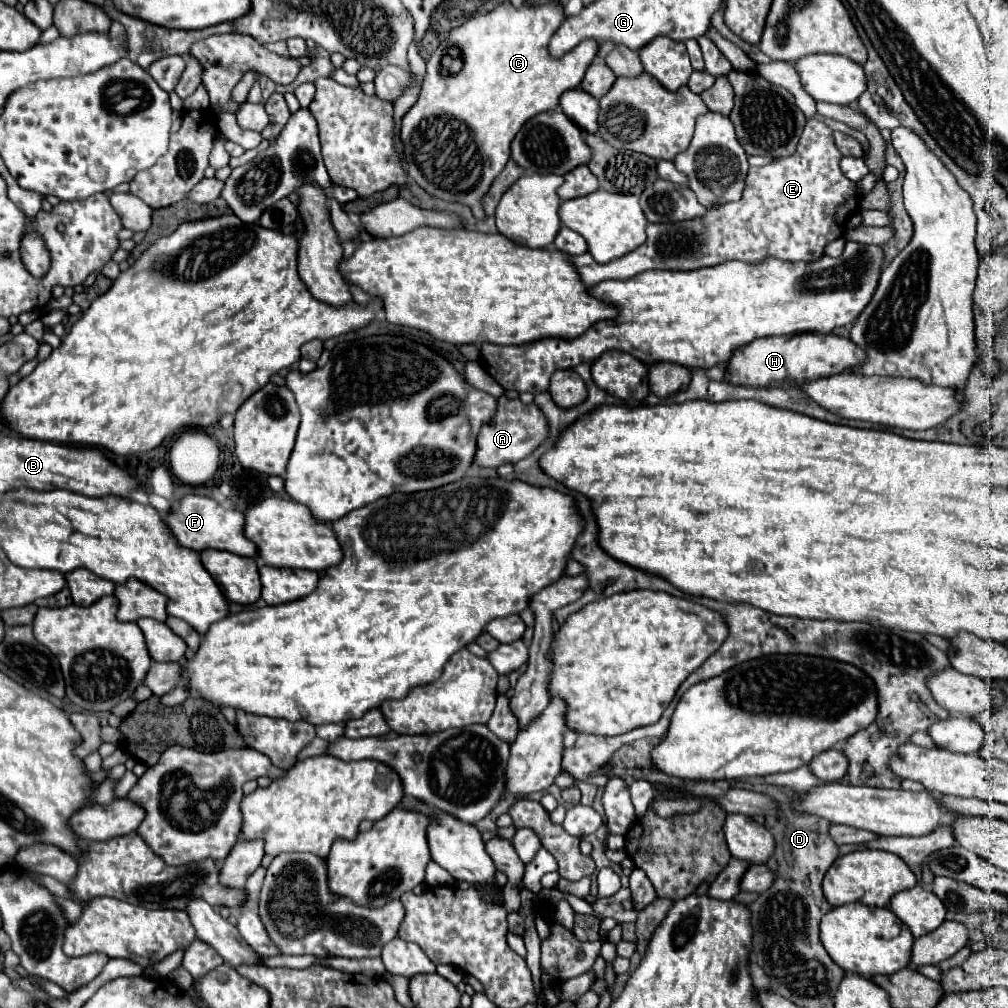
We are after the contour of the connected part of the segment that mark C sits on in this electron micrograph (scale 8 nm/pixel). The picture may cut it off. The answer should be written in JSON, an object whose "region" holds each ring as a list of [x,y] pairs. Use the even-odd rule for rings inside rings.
{"region":[[[509,2],[497,6],[493,12],[467,20],[459,30],[453,30],[447,40],[439,44],[427,62],[427,74],[421,86],[419,104],[415,102],[401,124],[403,156],[409,176],[431,196],[445,202],[467,204],[475,218],[483,218],[481,196],[487,194],[491,182],[505,168],[511,156],[511,140],[519,128],[535,114],[553,110],[559,106],[559,96],[581,84],[587,66],[597,54],[597,42],[581,42],[575,50],[563,58],[551,58],[547,54],[547,42],[555,34],[555,28],[565,20],[563,8],[557,2],[545,6],[521,6],[513,8]],[[449,48],[459,48],[461,70],[449,70]]]}

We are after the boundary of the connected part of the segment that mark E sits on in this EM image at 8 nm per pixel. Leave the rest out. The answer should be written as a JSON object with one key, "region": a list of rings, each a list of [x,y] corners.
{"region":[[[809,120],[801,138],[799,138],[799,144],[797,144],[797,152],[793,156],[787,156],[787,158],[779,158],[775,160],[773,164],[769,166],[763,166],[763,168],[749,168],[749,174],[747,174],[747,182],[745,182],[745,190],[743,190],[743,198],[739,202],[727,202],[723,206],[717,206],[717,210],[707,210],[707,214],[703,218],[695,218],[695,220],[687,220],[687,222],[677,222],[677,224],[647,224],[647,240],[643,246],[639,246],[637,250],[621,256],[619,260],[611,260],[607,264],[599,264],[591,258],[591,254],[581,254],[581,256],[569,256],[569,262],[575,266],[577,274],[579,274],[579,280],[585,284],[585,286],[595,286],[603,280],[629,280],[645,270],[697,270],[697,268],[705,268],[705,266],[717,266],[717,264],[723,264],[723,262],[729,262],[729,260],[741,260],[741,262],[747,262],[747,264],[759,264],[763,262],[765,258],[773,256],[773,258],[781,258],[781,260],[787,260],[787,262],[813,262],[817,258],[823,256],[823,248],[837,240],[841,234],[843,234],[843,226],[847,222],[847,218],[851,216],[851,212],[857,210],[859,206],[859,192],[855,188],[855,184],[851,184],[851,180],[847,180],[843,176],[843,172],[839,170],[839,160],[843,156],[839,154],[833,138],[831,138],[831,128],[825,126],[823,122],[819,120]]]}

